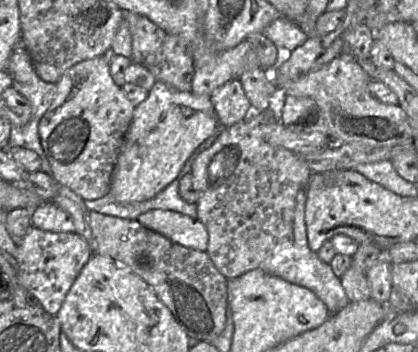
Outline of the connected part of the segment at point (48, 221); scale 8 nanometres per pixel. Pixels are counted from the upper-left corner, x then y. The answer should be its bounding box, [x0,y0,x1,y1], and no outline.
[31,201,75,232]

